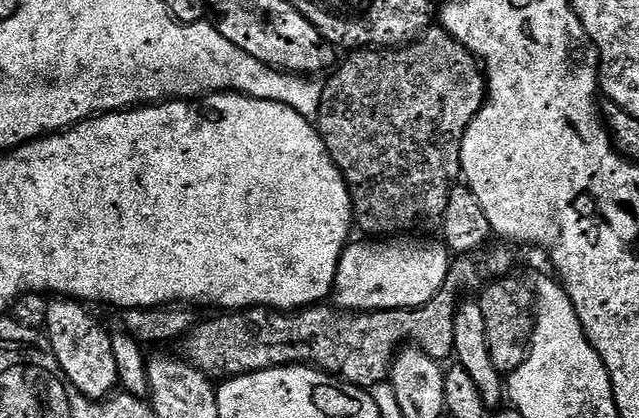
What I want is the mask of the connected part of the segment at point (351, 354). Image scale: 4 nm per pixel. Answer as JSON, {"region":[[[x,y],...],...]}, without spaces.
{"region":[[[471,255],[456,256],[452,260],[451,270],[445,279],[442,291],[429,304],[418,305],[415,309],[344,311],[330,304],[320,303],[294,311],[260,308],[227,311],[222,315],[215,315],[219,317],[213,318],[212,321],[200,320],[194,329],[186,333],[181,341],[182,356],[212,379],[240,377],[246,373],[279,369],[282,365],[309,365],[342,379],[347,385],[357,385],[361,389],[371,391],[375,386],[384,384],[390,378],[396,357],[404,347],[412,343],[436,359],[450,358],[454,354],[457,312],[455,293],[463,293],[478,283],[479,265],[474,259],[475,257]]]}

